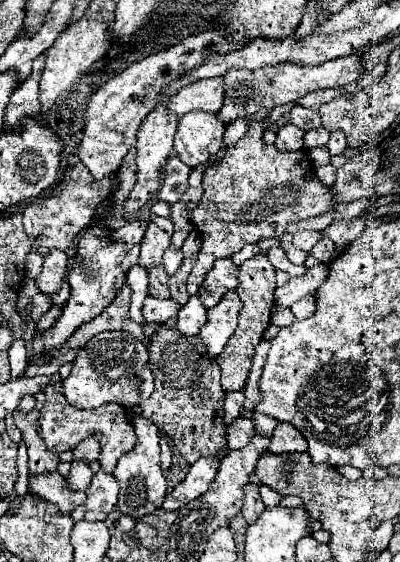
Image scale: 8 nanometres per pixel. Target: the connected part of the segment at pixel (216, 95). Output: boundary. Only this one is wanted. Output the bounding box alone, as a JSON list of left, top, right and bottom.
[170,78,224,116]

